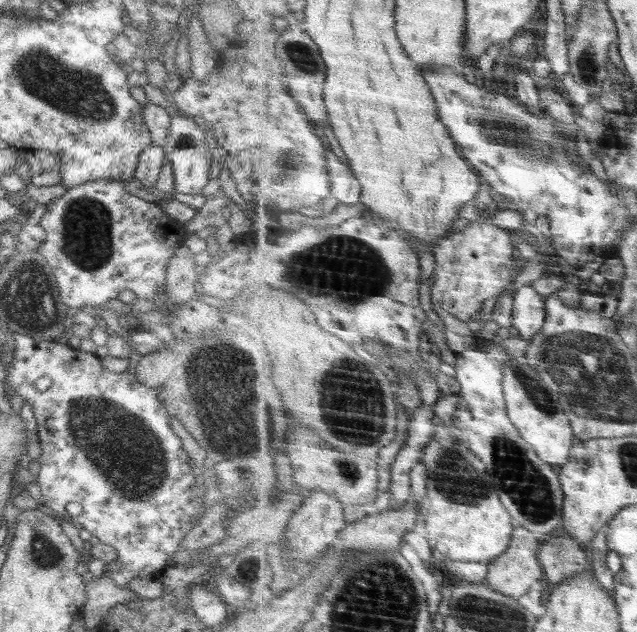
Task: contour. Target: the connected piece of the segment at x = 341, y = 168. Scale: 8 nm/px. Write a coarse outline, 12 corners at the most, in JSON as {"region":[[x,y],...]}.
{"region":[[327,140],[331,194],[345,204],[359,204],[361,181],[341,162]]}

